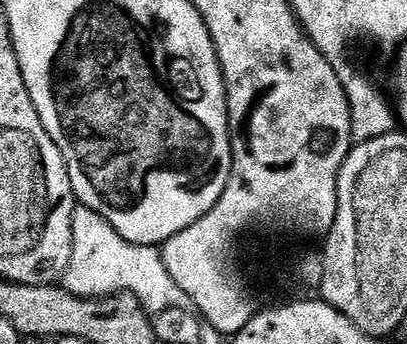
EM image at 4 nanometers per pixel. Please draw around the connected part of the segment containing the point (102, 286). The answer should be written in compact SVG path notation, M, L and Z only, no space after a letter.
M80 205L73 209L73 248L71 261L63 276L63 285L80 299L100 299L118 291L130 291L145 306L150 316L163 313L186 302L185 294L167 273L156 246L144 247L125 239L102 215Z

